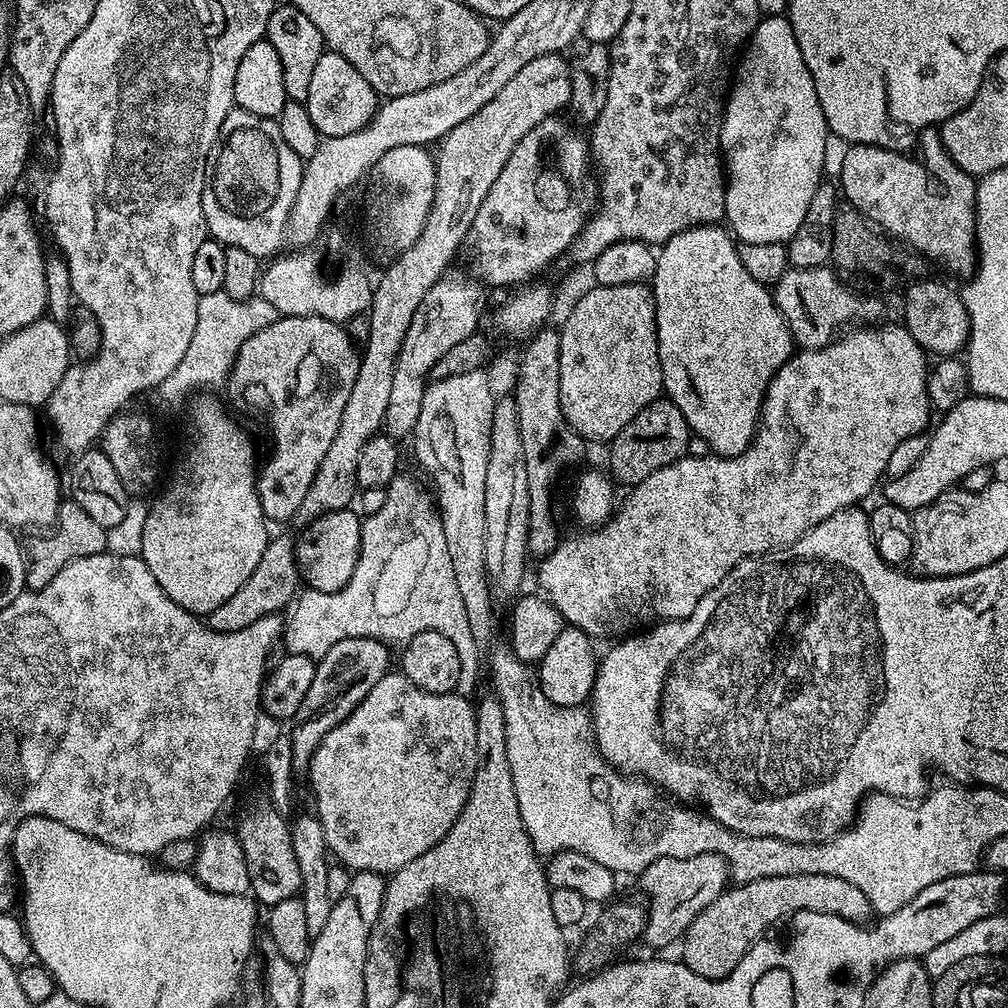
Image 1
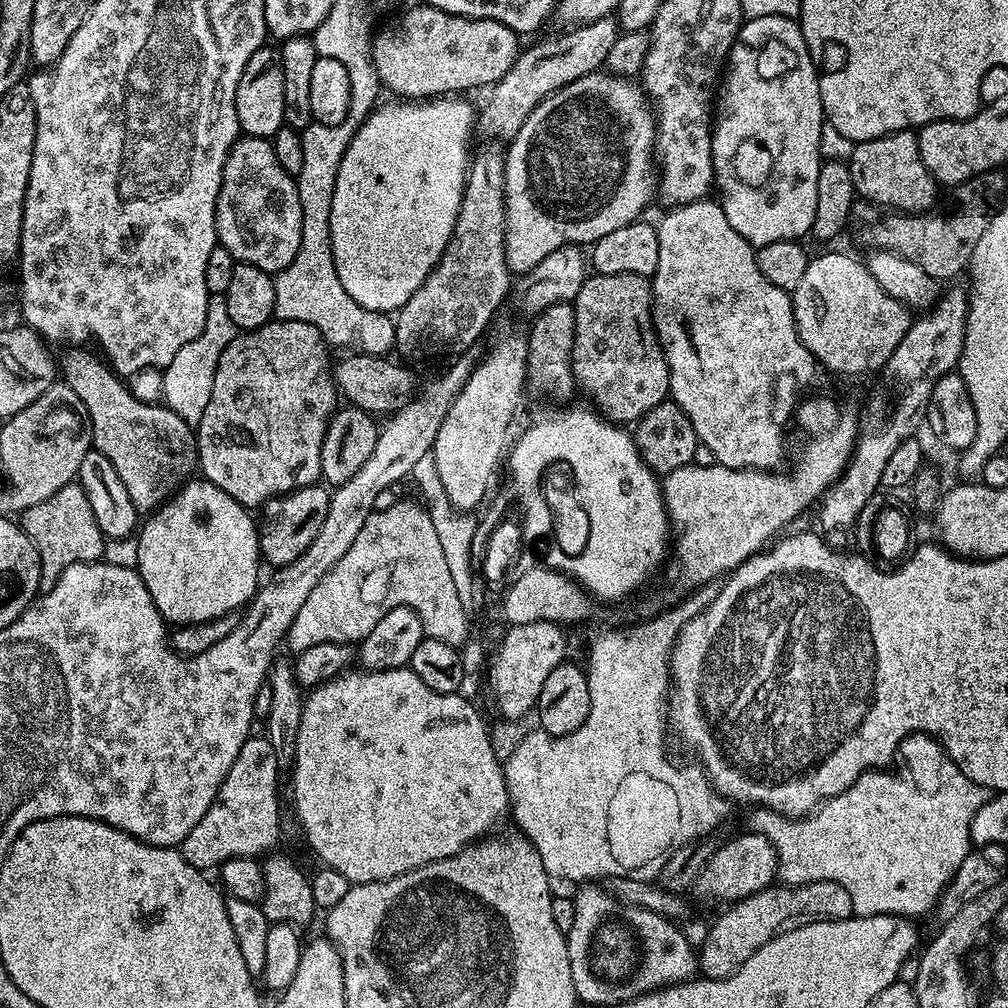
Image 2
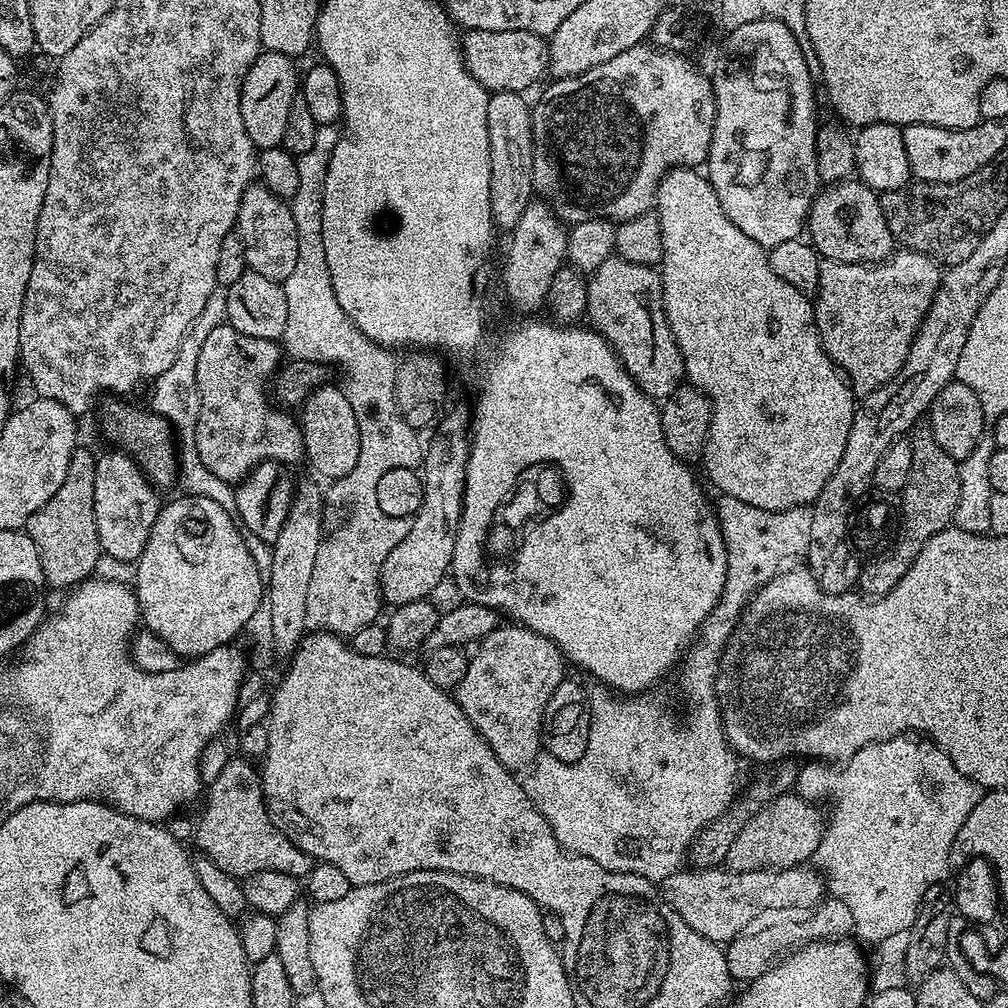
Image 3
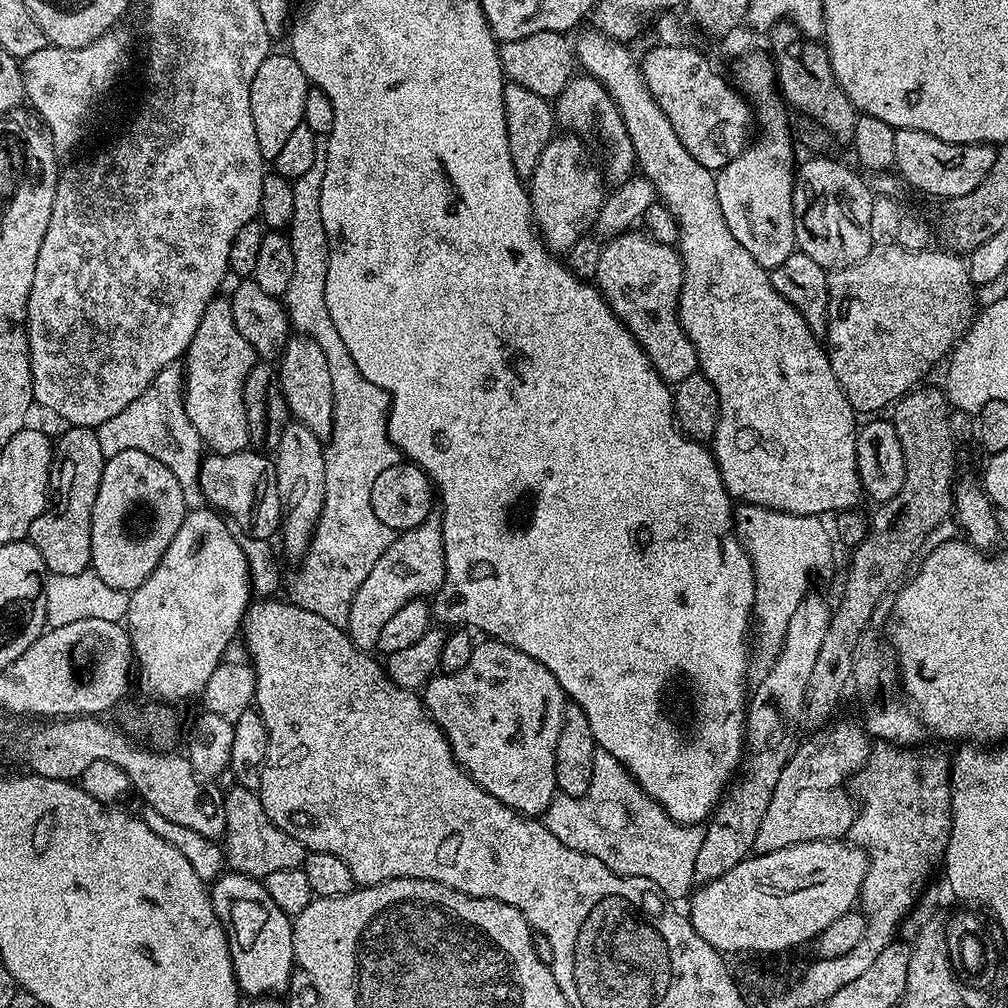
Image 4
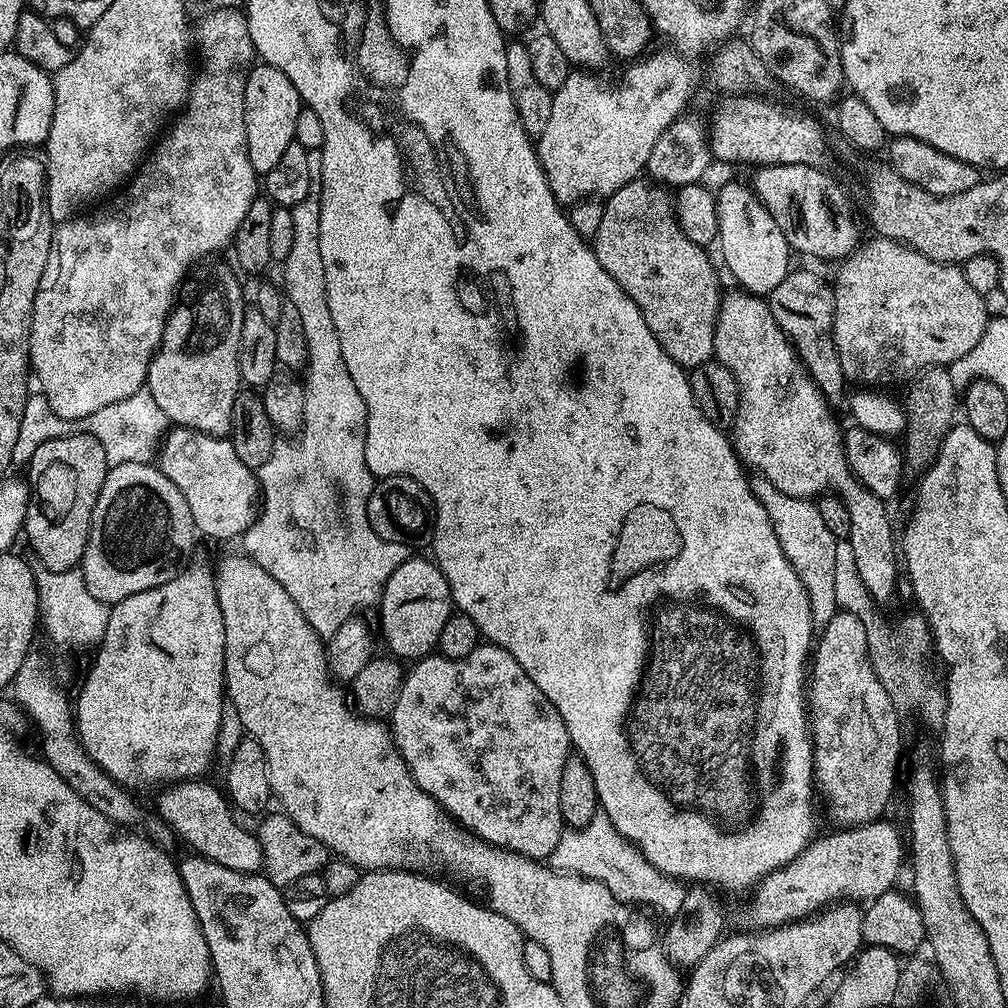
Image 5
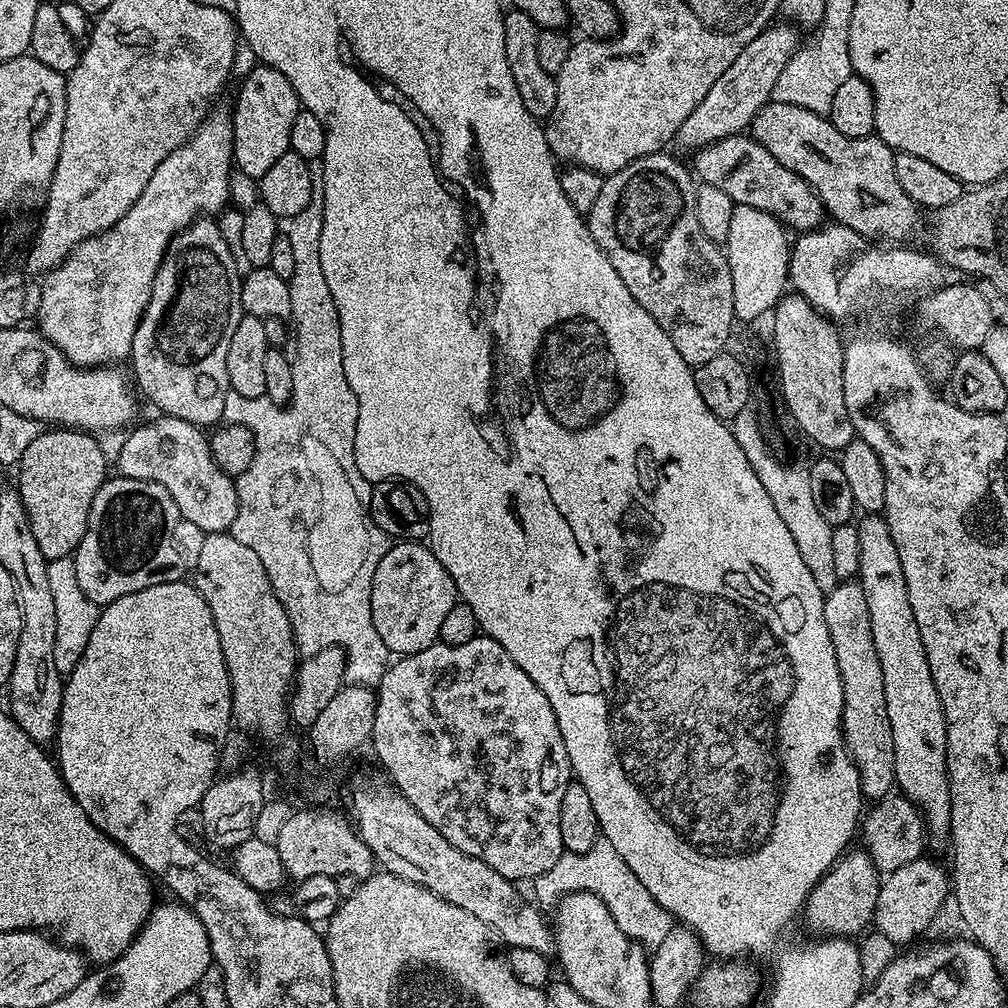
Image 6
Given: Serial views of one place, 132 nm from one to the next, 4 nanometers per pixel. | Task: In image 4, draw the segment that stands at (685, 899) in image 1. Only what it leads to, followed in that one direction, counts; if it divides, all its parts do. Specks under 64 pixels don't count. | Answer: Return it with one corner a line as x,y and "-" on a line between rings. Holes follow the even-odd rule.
848,720
825,723
824,731
800,751
784,776
778,776
770,806
766,806
758,826
755,851
773,852
802,842
847,837
858,808
849,785
847,788
844,783
849,783
850,777
864,767
869,751
870,737
861,725
859,728

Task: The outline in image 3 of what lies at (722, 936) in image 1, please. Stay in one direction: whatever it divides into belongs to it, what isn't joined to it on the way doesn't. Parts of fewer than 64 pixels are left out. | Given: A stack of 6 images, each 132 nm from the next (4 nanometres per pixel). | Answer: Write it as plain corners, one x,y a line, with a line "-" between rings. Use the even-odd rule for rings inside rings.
825,898
805,916
808,916
805,920
796,920
793,924
776,924
773,928
757,927
728,941
724,948
724,957
733,981
751,982
758,979
767,968
771,968
789,951
790,946
799,946
814,940
843,940
849,935
852,919
846,902

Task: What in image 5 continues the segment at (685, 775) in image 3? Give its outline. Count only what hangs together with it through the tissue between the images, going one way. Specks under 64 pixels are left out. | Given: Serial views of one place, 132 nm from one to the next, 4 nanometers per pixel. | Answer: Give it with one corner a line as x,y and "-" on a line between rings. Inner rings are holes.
759,474
753,475
750,483
752,493
758,502
762,502
762,510
766,510
766,515
778,534
784,557
794,566
798,578
804,583
804,589
808,591
813,625
828,624
838,611
834,598
834,550
837,541
834,534
830,534
829,528
823,524
822,514
818,514
816,504
811,499
782,494
774,482
-
597,814
586,824
561,831
560,841
551,854
550,864
559,871
602,882
606,890
610,890
610,894
614,894
619,900
636,906
649,904
650,907
665,912
665,917
676,916
678,910
682,910
685,885
676,876
656,868
640,848
616,828
608,815

